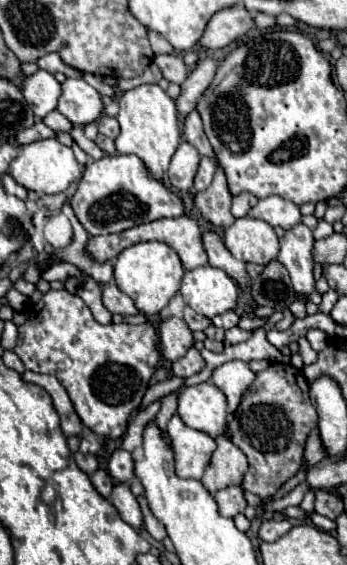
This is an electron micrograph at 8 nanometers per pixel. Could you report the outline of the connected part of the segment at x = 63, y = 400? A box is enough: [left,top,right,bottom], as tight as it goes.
[22,370,84,436]

